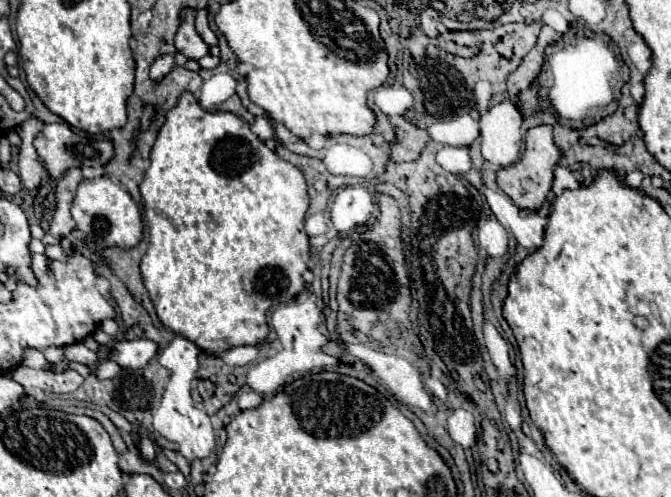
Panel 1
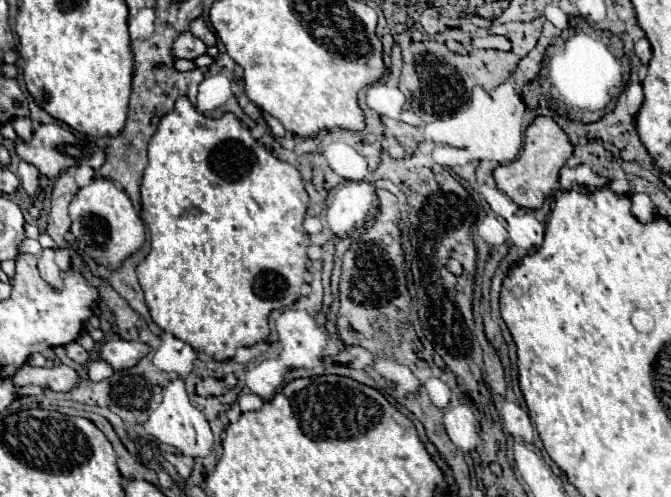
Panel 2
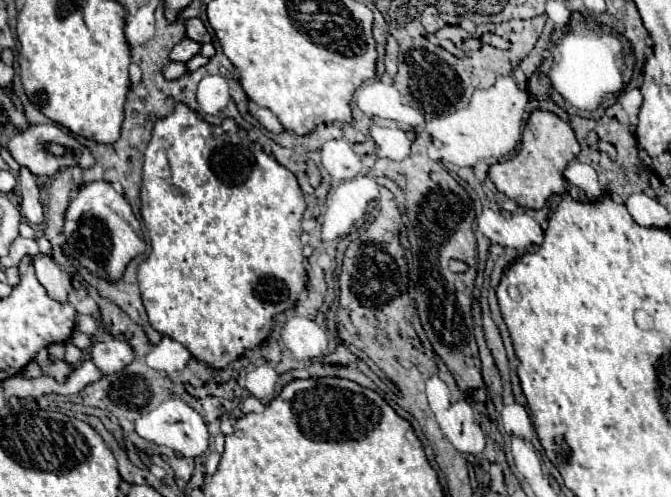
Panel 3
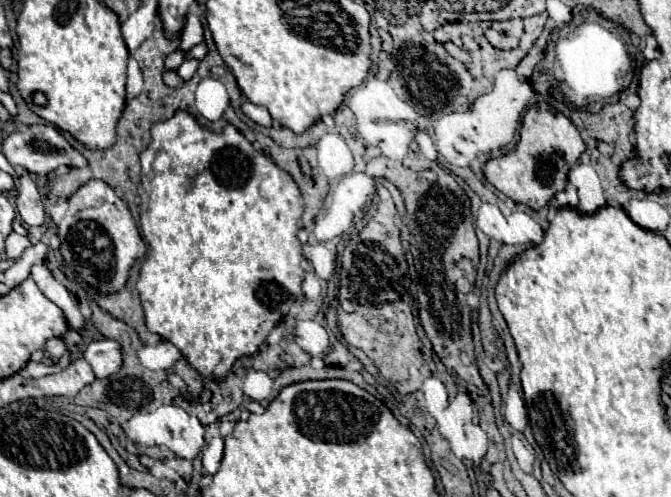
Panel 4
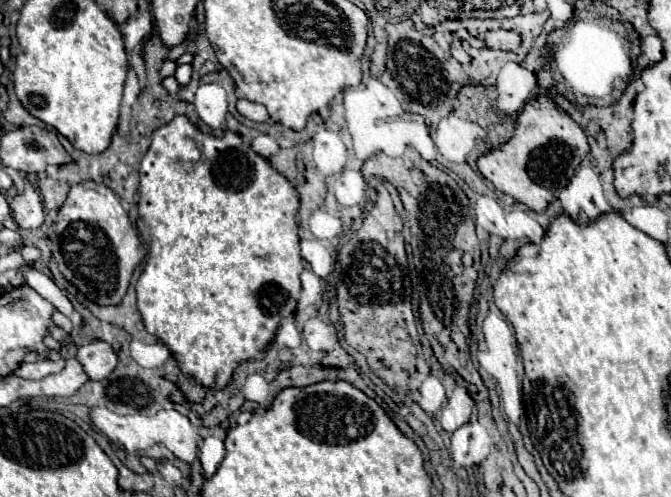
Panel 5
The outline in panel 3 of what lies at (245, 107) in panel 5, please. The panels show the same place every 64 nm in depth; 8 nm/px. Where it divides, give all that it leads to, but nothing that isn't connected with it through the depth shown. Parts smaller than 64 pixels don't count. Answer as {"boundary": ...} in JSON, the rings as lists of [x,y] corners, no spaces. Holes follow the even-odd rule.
{"boundary":[[[250,106],[250,114],[270,132],[282,132],[282,124],[278,122],[278,118],[268,110],[268,108],[260,108],[260,106]]]}

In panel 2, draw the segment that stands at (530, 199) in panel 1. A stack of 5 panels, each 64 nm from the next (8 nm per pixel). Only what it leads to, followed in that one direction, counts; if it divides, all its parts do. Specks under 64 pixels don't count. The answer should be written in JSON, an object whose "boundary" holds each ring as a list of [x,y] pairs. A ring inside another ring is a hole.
{"boundary":[[[536,116],[534,122],[524,132],[524,148],[520,156],[510,162],[494,168],[494,180],[496,186],[508,194],[518,206],[536,210],[544,204],[544,200],[552,194],[562,190],[560,186],[560,168],[566,164],[566,160],[574,154],[574,144],[568,138],[568,134],[548,116]]]}

